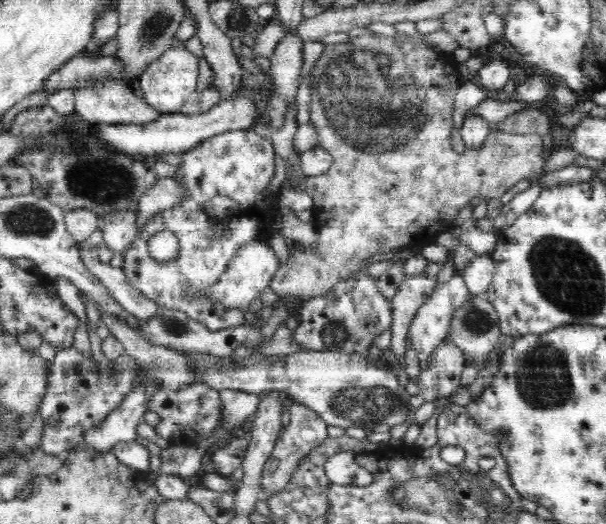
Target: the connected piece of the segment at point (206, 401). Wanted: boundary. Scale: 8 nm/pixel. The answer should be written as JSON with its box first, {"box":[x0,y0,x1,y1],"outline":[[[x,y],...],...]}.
{"box":[147,383,223,446],"outline":[[[193,383],[191,387],[173,390],[159,387],[151,401],[147,403],[147,410],[155,411],[160,422],[155,425],[155,432],[165,438],[171,445],[193,446],[203,439],[209,439],[217,433],[223,419],[223,406],[221,406],[220,391],[209,388],[203,383]]]}

